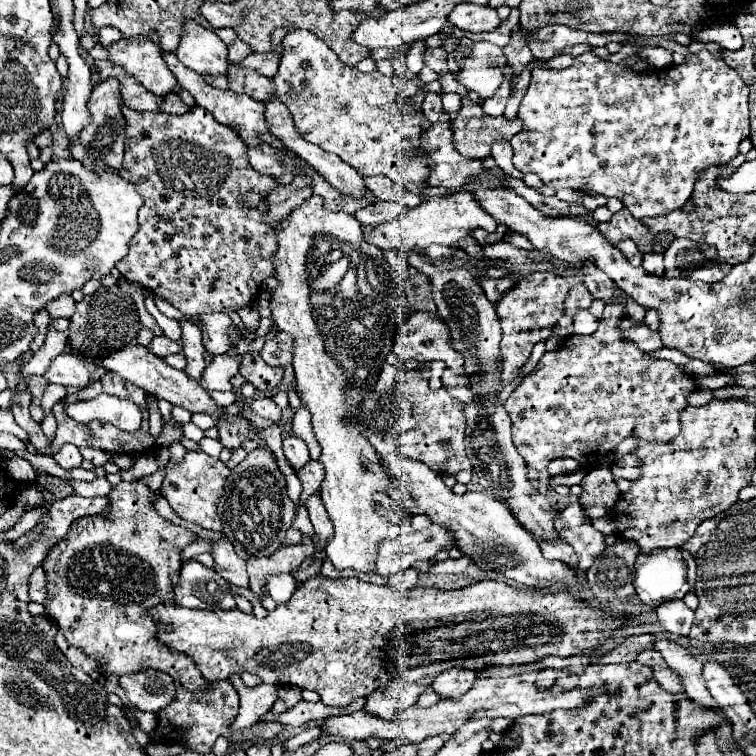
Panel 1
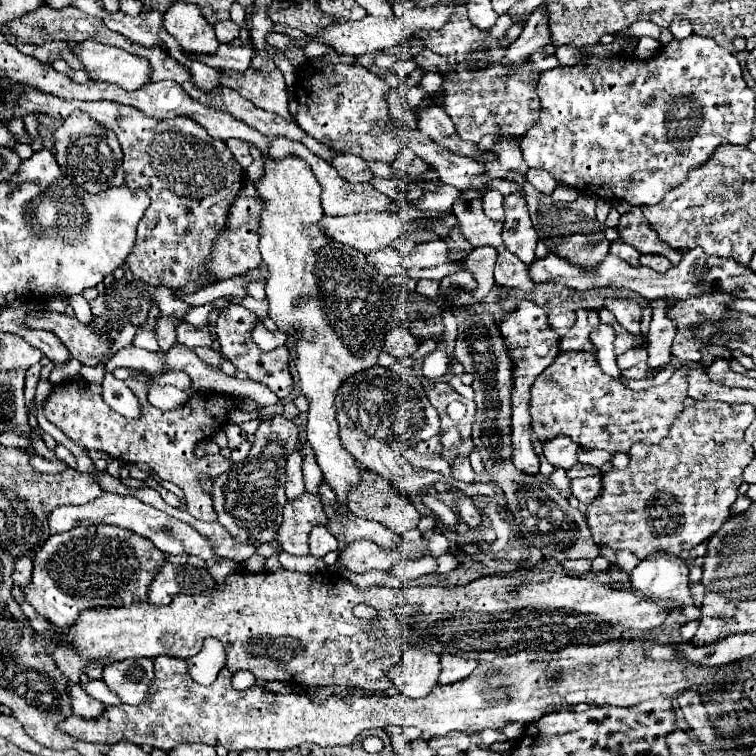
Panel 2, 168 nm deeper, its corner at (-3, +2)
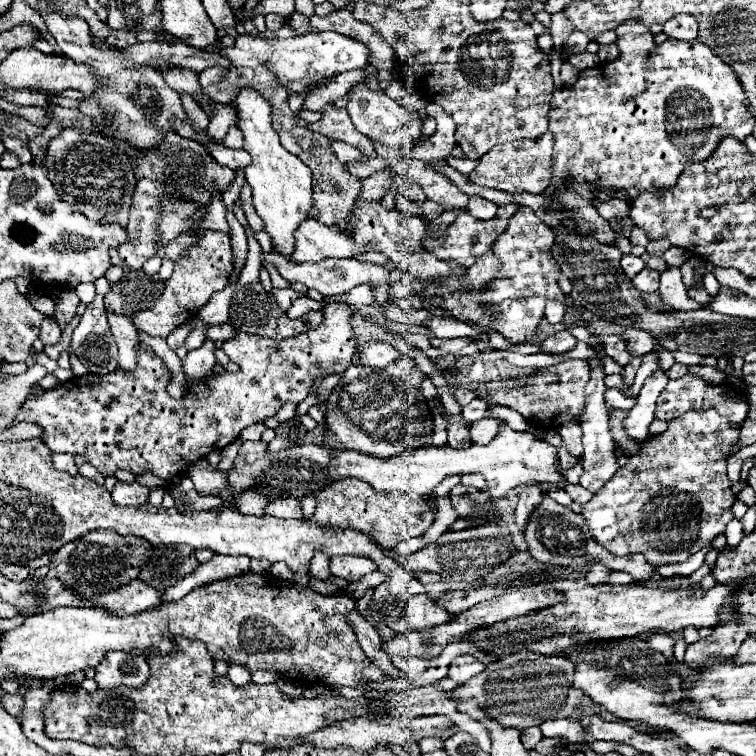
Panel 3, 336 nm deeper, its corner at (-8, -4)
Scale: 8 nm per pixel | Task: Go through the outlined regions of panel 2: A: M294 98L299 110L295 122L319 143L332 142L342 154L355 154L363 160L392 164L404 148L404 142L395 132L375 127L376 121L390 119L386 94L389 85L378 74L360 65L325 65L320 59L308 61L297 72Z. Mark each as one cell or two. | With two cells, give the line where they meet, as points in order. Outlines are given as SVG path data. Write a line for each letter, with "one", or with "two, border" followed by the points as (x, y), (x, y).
A: one

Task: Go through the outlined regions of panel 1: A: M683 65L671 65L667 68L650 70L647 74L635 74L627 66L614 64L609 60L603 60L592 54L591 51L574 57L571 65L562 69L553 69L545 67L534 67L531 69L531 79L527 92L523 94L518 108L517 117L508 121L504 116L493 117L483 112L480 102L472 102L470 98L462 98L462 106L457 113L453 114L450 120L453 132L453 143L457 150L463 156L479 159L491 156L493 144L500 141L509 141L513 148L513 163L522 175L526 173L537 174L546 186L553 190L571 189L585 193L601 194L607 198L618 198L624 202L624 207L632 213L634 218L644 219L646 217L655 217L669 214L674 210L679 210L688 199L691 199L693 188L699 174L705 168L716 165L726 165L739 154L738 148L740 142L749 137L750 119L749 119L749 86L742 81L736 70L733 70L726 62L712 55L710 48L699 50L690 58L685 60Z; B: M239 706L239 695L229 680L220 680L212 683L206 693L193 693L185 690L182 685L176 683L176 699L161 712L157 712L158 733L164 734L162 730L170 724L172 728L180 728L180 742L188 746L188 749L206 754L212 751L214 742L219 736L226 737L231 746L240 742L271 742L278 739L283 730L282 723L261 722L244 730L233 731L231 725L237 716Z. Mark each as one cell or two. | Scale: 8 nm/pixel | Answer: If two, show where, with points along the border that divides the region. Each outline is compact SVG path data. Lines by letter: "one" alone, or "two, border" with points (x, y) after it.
A: two, border (517, 117), (522, 127), (509, 141)
B: one

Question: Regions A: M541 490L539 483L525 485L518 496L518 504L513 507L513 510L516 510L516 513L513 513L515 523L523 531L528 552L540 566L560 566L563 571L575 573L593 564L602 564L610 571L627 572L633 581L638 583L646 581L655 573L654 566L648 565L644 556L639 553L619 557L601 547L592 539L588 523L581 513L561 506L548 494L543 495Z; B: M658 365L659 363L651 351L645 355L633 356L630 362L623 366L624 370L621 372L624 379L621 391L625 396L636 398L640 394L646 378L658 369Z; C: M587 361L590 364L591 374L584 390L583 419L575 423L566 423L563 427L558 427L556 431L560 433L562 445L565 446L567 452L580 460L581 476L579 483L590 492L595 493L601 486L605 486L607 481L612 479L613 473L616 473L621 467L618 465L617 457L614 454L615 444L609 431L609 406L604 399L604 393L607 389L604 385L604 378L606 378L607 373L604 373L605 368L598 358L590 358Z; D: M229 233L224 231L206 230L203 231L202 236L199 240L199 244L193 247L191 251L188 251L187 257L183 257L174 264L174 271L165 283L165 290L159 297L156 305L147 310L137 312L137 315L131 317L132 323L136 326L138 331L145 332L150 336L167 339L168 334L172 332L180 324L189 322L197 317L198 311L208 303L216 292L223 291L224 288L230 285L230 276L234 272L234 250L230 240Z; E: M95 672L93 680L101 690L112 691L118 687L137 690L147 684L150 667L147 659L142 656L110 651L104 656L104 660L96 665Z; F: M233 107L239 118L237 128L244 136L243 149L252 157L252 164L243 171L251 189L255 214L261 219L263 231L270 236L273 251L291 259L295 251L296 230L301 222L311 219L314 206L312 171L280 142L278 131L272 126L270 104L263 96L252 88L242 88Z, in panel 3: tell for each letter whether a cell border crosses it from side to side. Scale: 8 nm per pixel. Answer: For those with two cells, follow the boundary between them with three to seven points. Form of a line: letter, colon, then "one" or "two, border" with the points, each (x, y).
A: two, border (543, 495), (524, 522), (523, 530)
B: two, border (644, 355), (640, 366), (636, 370), (632, 384), (622, 391)
C: two, border (579, 422), (582, 432), (582, 453), (580, 459)
D: one
E: one
F: one

